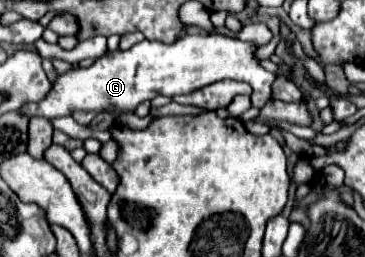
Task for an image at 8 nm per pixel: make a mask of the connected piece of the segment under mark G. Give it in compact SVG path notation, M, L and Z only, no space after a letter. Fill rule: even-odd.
M183 35L173 45L161 41L143 39L131 49L115 49L97 59L91 67L81 69L73 67L63 75L57 75L51 91L43 101L25 103L21 115L29 119L34 116L50 121L62 116L72 116L75 111L89 113L107 113L113 109L122 111L117 123L129 129L145 129L153 116L140 118L135 109L143 101L151 101L155 95L185 95L193 93L205 85L211 85L219 79L245 81L253 87L251 101L253 107L263 107L271 99L271 81L273 75L259 65L255 59L255 45L223 35Z

